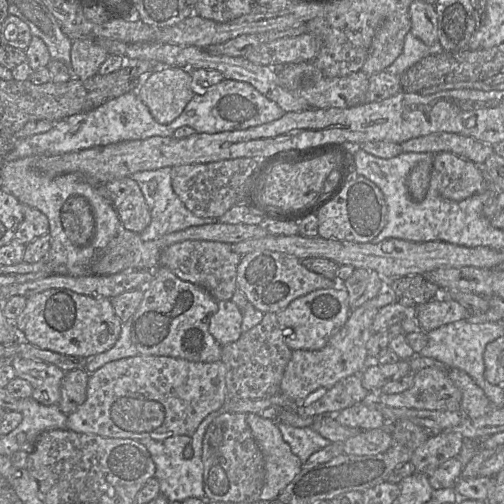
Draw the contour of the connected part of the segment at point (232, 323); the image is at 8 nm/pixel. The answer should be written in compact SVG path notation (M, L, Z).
M230 300L218 301L217 312L209 321L209 333L221 345L235 342L242 334L242 312L239 307Z

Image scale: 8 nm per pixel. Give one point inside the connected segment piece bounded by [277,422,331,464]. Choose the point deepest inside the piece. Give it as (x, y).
(304, 441)

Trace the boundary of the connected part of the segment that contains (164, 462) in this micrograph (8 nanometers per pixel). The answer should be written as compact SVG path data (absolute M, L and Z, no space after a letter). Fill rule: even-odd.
M220 409L206 416L191 437L174 435L163 439L148 437L139 440L146 447L155 464L155 477L159 482L160 494L164 495L169 501L182 502L191 497L205 499L202 443L207 427L219 414Z

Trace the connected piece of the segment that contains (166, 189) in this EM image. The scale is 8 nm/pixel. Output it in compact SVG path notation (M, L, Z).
M171 167L140 171L130 177L139 186L151 214L149 225L139 233L143 241L158 239L166 234L184 230L191 226L217 223L217 218L198 217L189 211L171 186Z

